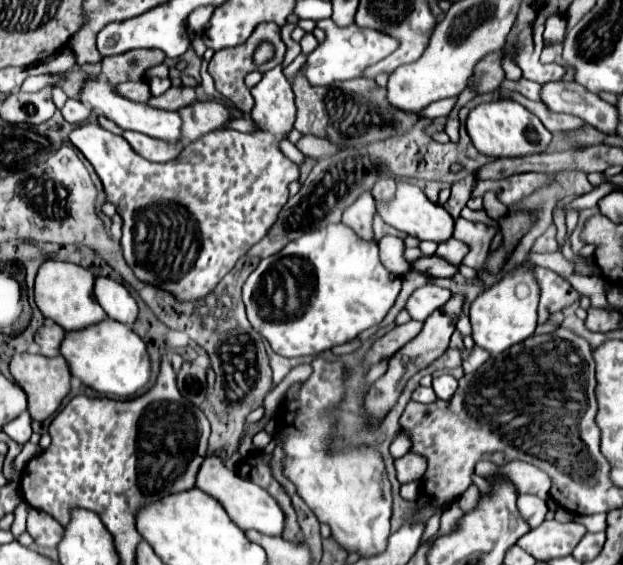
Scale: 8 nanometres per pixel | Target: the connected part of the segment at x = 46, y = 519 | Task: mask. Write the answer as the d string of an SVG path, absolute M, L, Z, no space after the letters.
M32 508L28 512L28 534L34 538L38 546L44 548L58 548L62 540L64 526L60 526L50 514Z

